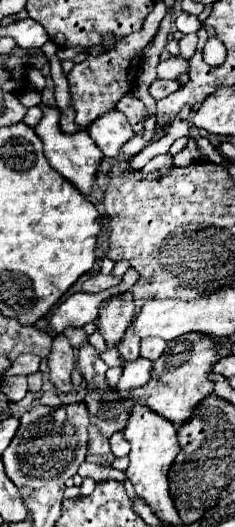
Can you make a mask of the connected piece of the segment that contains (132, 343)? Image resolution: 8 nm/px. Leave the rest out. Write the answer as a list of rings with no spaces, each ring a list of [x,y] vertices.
[[[133,321],[127,329],[127,342],[123,342],[123,350],[121,356],[124,364],[135,362],[139,358],[139,338],[135,338],[135,331],[133,330]]]

